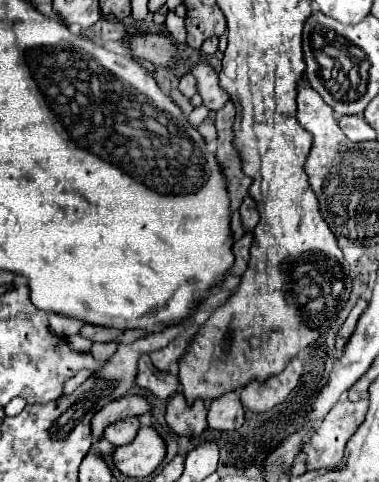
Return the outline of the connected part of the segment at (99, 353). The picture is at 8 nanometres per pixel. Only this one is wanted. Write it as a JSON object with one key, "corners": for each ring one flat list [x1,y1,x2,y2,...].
{"corners":[[95,343,91,347,91,355,99,361,109,361,115,351,117,351,117,343]]}

